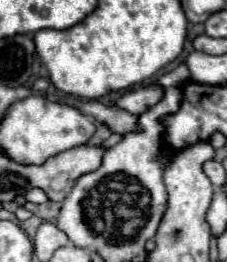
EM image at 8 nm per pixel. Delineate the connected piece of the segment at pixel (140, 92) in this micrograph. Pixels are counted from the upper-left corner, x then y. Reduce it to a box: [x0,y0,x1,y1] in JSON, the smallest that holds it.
[116,86,162,116]

